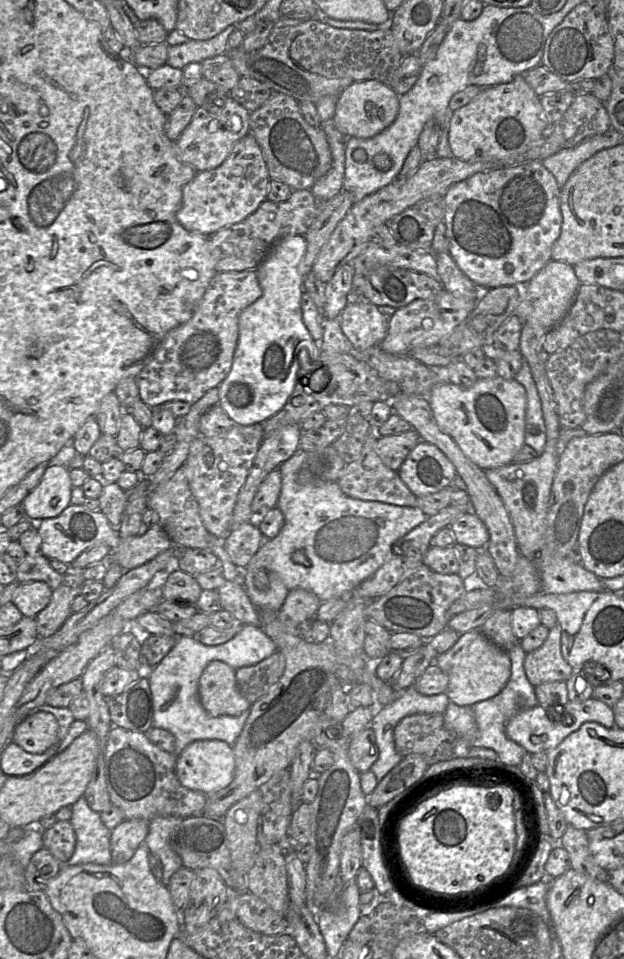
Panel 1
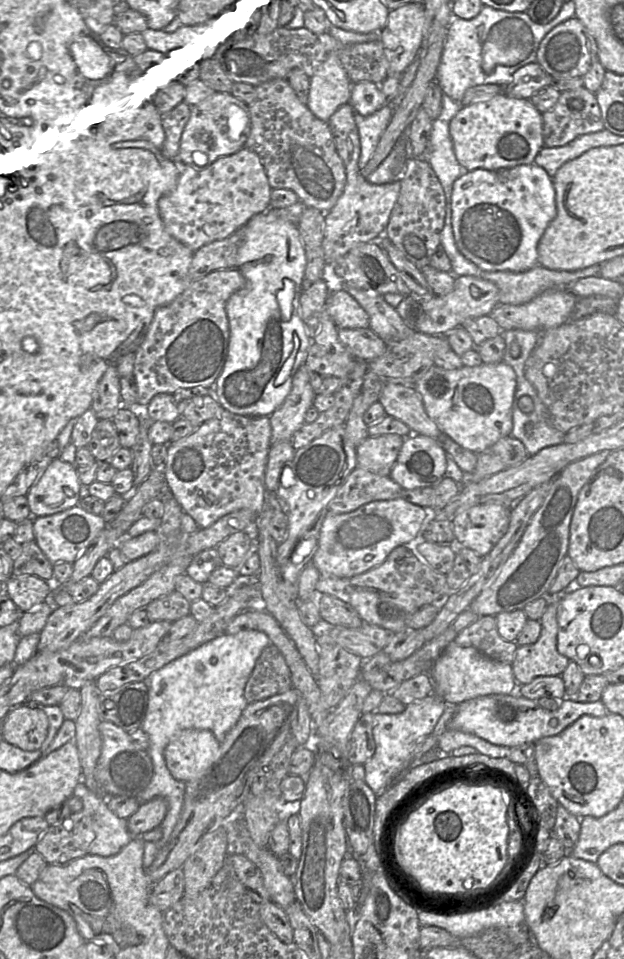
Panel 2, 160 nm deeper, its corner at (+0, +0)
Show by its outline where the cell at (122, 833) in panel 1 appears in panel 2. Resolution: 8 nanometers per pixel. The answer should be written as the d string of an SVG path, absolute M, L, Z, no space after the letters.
M153 798L141 803L138 810L127 819L127 826L133 837L140 837L160 826L167 812L167 803L161 798Z

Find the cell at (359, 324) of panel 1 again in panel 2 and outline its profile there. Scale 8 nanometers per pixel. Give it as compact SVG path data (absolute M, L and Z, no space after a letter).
M344 289L330 292L325 310L338 329L369 327L369 316L361 305Z

